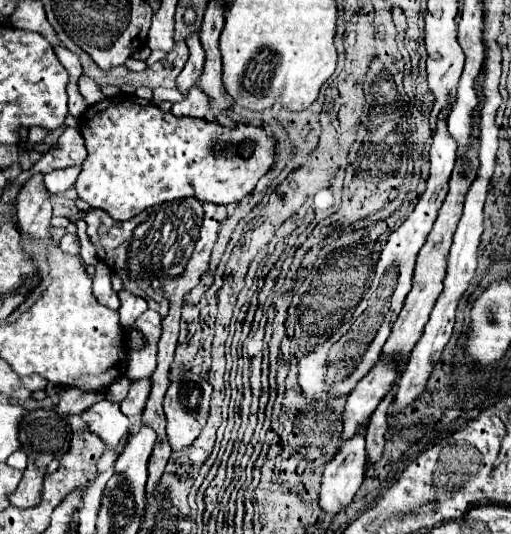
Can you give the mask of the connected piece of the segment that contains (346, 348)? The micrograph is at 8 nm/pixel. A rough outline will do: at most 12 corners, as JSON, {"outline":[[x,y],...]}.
{"outline":[[437,115],[427,189],[389,235],[367,295],[299,359],[307,401],[349,395],[411,291],[457,143]]}

